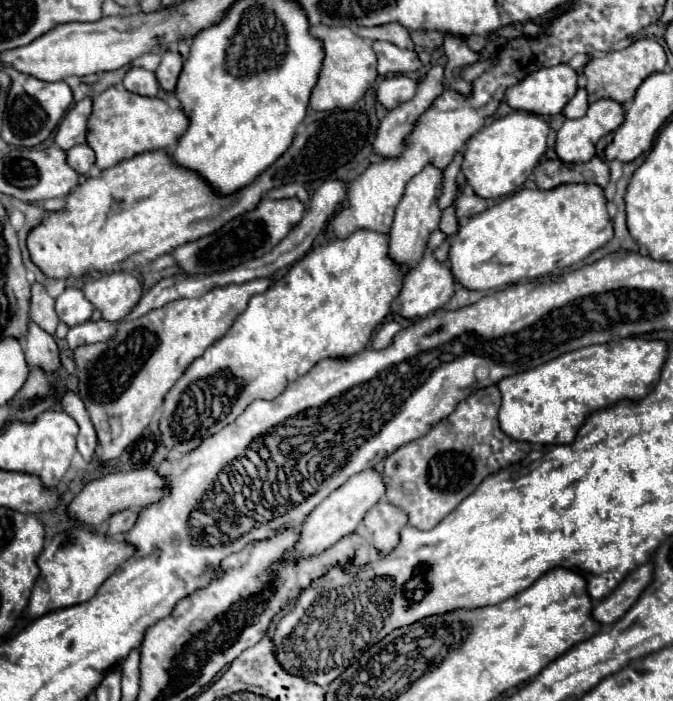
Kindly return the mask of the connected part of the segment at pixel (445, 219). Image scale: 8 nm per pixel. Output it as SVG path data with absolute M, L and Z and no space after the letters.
M448 207L446 211L442 211L442 219L440 219L440 231L446 235L452 235L458 231L458 223L454 217L454 207Z

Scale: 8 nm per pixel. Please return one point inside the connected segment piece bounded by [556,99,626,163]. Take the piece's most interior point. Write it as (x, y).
(576, 139)

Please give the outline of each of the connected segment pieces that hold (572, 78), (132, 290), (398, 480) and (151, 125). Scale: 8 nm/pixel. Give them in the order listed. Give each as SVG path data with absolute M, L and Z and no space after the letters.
M562 63L554 67L542 67L524 77L518 85L506 91L506 101L516 111L550 117L562 113L576 89L576 71Z
M126 271L86 281L82 291L88 297L88 301L94 305L94 309L102 313L102 319L112 323L118 323L128 313L132 313L132 309L138 305L142 297L140 281Z
M496 385L478 389L460 401L454 413L438 421L424 437L402 445L386 457L386 499L398 509L404 509L412 527L420 531L436 527L468 493L474 493L476 485L494 473L494 469L508 469L508 465L520 463L532 451L530 443L514 441L500 429L500 401L502 397Z
M110 87L92 97L92 113L88 117L86 143L96 153L96 167L100 171L116 163L148 151L170 151L188 127L188 117L180 109L170 109L158 97L142 97L128 93L122 87Z

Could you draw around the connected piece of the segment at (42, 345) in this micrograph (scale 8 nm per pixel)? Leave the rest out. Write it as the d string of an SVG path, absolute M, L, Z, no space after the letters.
M30 323L28 333L22 339L22 347L24 347L26 363L32 369L36 365L40 365L40 369L44 369L44 373L56 373L62 367L60 351L58 351L54 337L50 333L46 333L44 329L40 329L36 323Z

